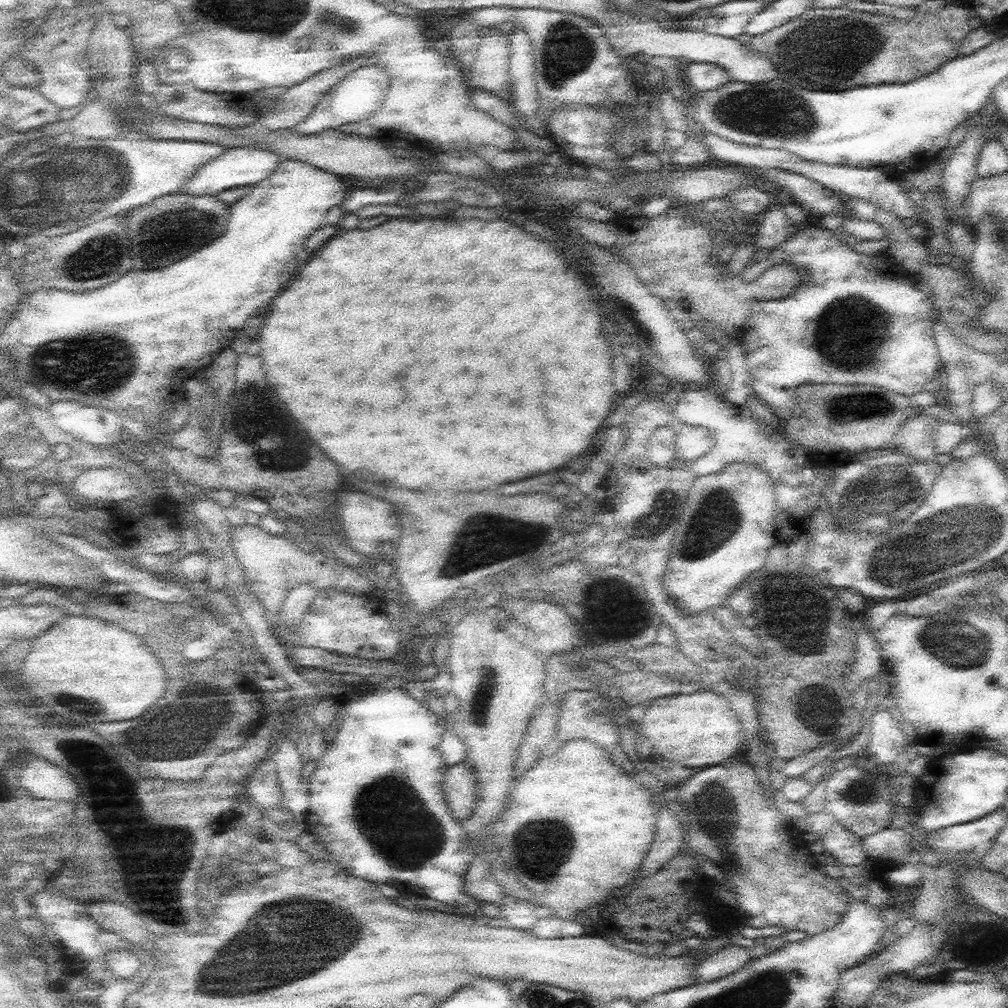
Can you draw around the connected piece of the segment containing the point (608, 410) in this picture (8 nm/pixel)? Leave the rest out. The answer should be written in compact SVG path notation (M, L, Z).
M393 217L390 222L370 230L356 228L344 232L334 236L316 258L302 266L300 280L294 278L286 292L269 306L265 315L268 318L257 339L262 344L259 352L264 358L266 378L270 374L270 384L276 386L278 398L286 404L290 414L308 428L308 434L338 464L342 474L354 474L362 480L374 480L386 486L390 482L394 488L424 492L450 490L454 494L484 492L492 486L526 480L526 476L546 474L580 456L582 450L598 441L603 433L600 426L613 412L614 399L618 395L612 382L616 355L610 352L600 306L592 300L582 278L568 278L574 265L573 259L563 255L561 249L538 240L538 236L528 234L525 229L506 224L506 220L448 222L440 218Z

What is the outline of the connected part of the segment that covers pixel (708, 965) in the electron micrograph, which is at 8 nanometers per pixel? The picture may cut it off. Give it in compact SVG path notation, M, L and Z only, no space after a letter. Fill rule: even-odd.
M730 944L716 949L707 956L704 956L698 967L697 979L699 983L718 980L733 972L736 972L752 962L750 948Z

